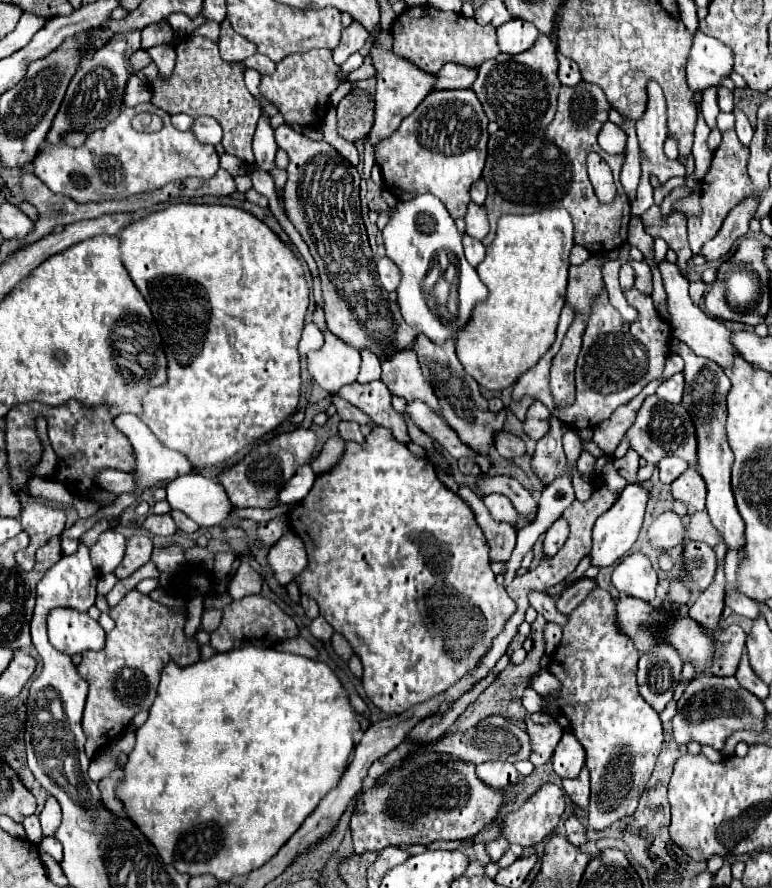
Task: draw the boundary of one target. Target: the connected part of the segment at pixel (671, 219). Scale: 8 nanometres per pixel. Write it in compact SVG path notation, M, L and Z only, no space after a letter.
M657 205L649 207L649 211L645 211L641 215L645 231L651 237L663 237L667 241L667 245L677 253L677 265L679 271L685 275L687 269L687 261L691 259L691 247L687 243L687 217L683 213L671 213L671 215L661 215L661 209Z

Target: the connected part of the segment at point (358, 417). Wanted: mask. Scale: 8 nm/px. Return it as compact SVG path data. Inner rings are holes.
M333 397L333 405L337 407L337 413L341 415L343 421L355 421L355 423L359 423L359 425L369 425L371 429L377 427L377 423L373 423L373 419L365 417L357 407L353 407L351 403L347 403L345 399L341 399L341 397Z

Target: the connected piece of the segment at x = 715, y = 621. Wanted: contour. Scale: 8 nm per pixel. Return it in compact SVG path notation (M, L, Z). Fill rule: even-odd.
M719 543L715 547L715 553L717 553L715 579L689 609L689 615L707 629L715 629L719 625L719 619L721 619L721 613L723 613L723 607L725 607L725 585L727 585L725 571L723 571L725 553L727 553L725 543Z

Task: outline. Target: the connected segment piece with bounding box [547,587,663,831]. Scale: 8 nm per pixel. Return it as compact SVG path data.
M597 587L569 615L569 621L563 627L561 645L557 647L553 661L549 665L549 671L557 679L561 679L563 687L561 691L547 695L547 699L557 703L559 709L567 715L567 719L571 721L571 731L577 735L577 739L587 751L585 765L591 771L591 799L589 799L587 823L595 831L603 831L615 821L621 821L633 815L663 745L663 727L659 721L659 713L653 711L649 703L645 703L645 699L639 695L639 689L637 689L637 681L635 681L637 661L639 657L633 643L617 629L615 599L607 591Z

